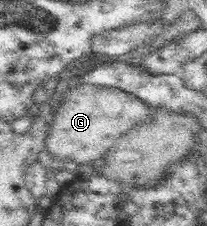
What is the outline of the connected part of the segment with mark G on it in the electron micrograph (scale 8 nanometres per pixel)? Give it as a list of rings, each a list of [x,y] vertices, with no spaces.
[[[72,84],[59,114],[50,120],[46,150],[57,160],[66,160],[70,166],[99,164],[103,160],[97,158],[105,156],[121,136],[129,134],[135,126],[151,124],[156,114],[157,111],[130,92],[103,88],[101,85]]]

